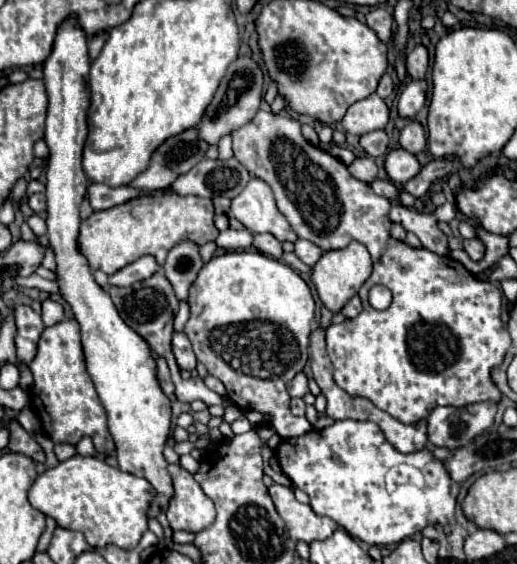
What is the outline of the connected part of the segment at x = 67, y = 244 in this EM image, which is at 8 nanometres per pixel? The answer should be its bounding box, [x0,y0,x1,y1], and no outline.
[44,16,174,516]

